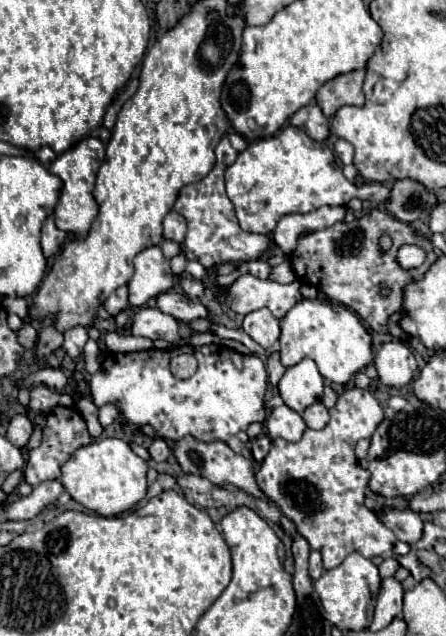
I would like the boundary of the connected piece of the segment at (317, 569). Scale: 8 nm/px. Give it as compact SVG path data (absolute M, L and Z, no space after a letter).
M313 549L313 551L311 551L311 555L309 555L309 575L311 575L313 579L319 579L319 577L321 577L321 573L323 573L321 553Z

